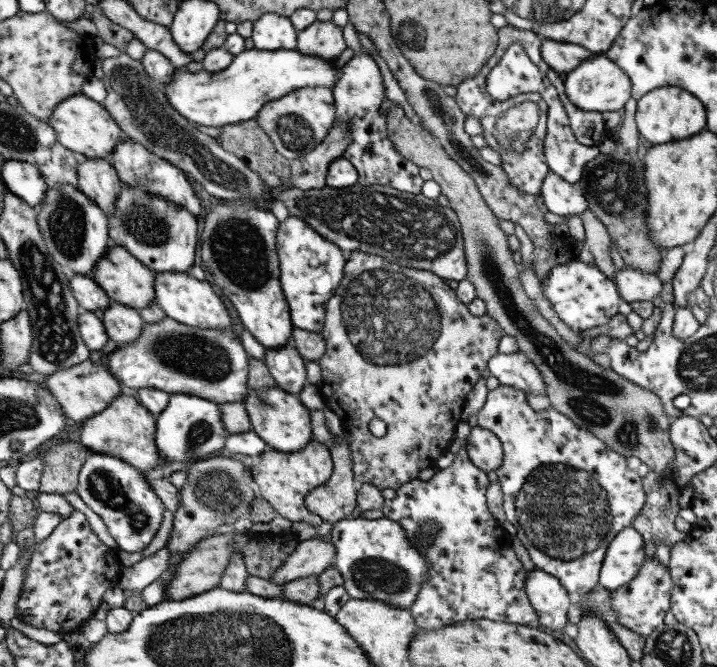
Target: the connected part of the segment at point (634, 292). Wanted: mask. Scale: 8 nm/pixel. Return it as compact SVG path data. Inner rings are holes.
M619 264L613 280L620 298L628 303L651 300L659 294L662 284L656 274L644 273Z

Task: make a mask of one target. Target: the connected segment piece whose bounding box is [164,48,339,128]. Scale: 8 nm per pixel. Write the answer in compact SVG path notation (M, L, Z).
M243 50L234 56L227 68L220 72L209 73L203 69L199 72L187 72L185 68L175 70L168 84L164 84L167 103L182 118L199 126L221 127L227 124L235 124L252 120L257 117L259 110L270 101L278 100L293 89L303 87L327 87L331 88L338 80L339 70L334 70L334 61L323 61L316 57L301 55L295 50Z

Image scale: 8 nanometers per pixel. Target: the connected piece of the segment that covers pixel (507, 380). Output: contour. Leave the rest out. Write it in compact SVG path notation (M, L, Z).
M521 351L497 353L489 358L486 367L490 375L497 378L499 385L512 386L527 396L545 397L545 383L541 375Z

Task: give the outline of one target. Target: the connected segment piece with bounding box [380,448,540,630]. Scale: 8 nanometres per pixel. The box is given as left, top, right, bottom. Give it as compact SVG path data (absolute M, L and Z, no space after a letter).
M464 448L454 455L454 463L447 468L436 469L428 480L415 478L405 482L395 490L395 496L391 500L384 499L380 508L383 518L397 522L404 529L408 542L424 557L428 566L428 576L423 581L417 598L409 606L417 628L437 629L453 621L476 618L519 624L532 629L540 626L537 613L524 592L527 572L515 557L507 532L487 508L485 493L489 483L485 472L469 462Z

